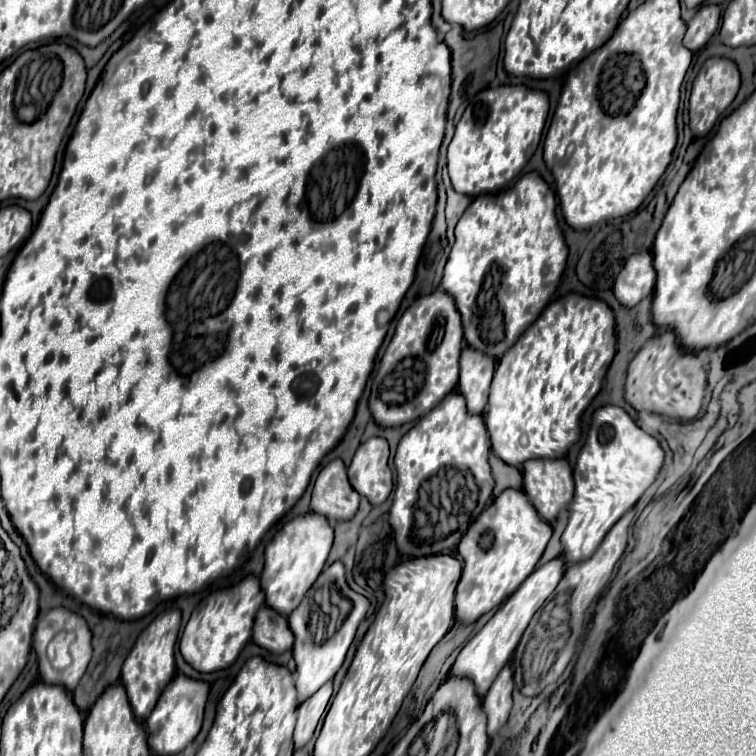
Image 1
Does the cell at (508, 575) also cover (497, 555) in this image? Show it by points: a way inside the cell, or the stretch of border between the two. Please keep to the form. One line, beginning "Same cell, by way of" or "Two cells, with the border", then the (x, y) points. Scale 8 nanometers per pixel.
Same cell, by way of (507, 563)

